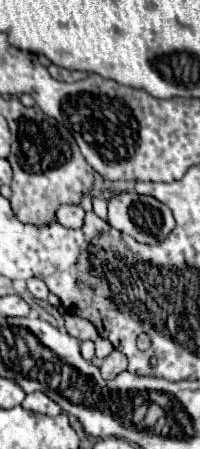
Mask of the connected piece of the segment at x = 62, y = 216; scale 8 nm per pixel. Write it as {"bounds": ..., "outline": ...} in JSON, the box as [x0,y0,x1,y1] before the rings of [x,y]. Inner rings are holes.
{"bounds":[56,205,84,229],"outline":[[[60,205],[56,211],[56,219],[64,227],[80,229],[84,223],[84,209],[80,205]]]}

